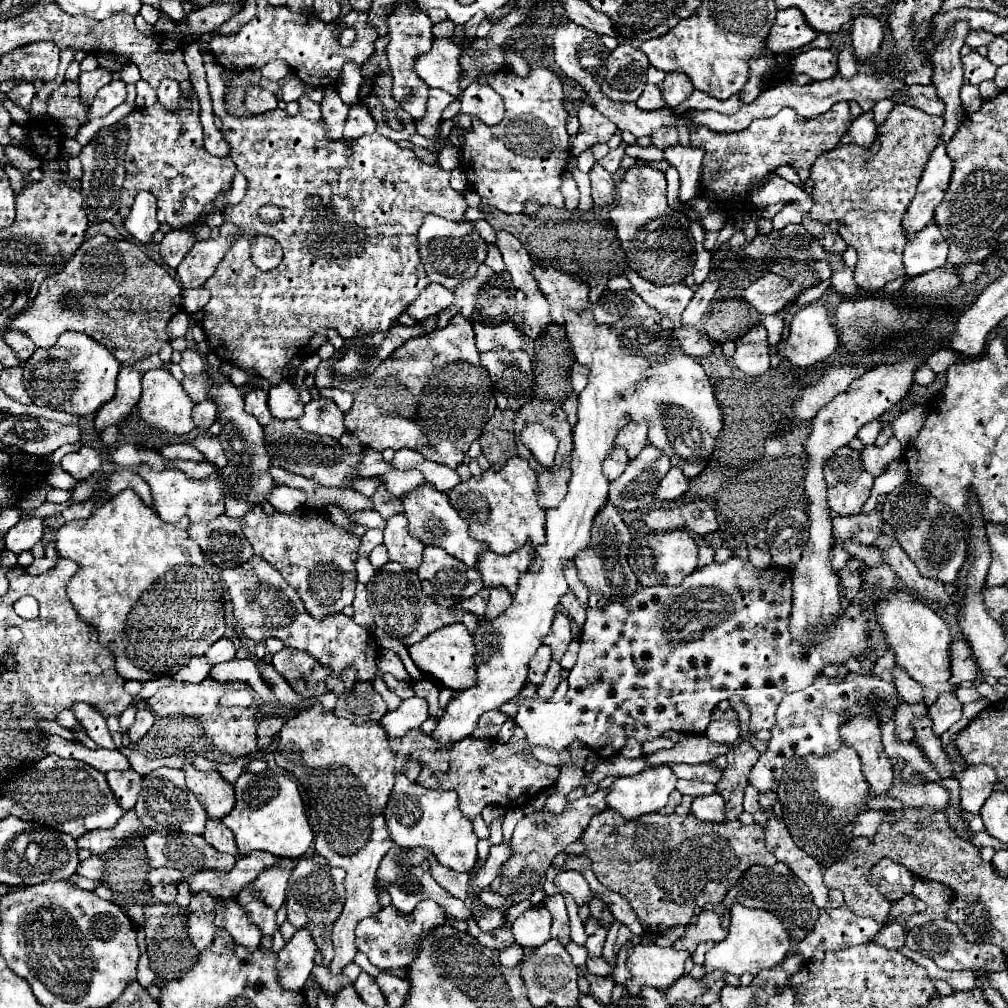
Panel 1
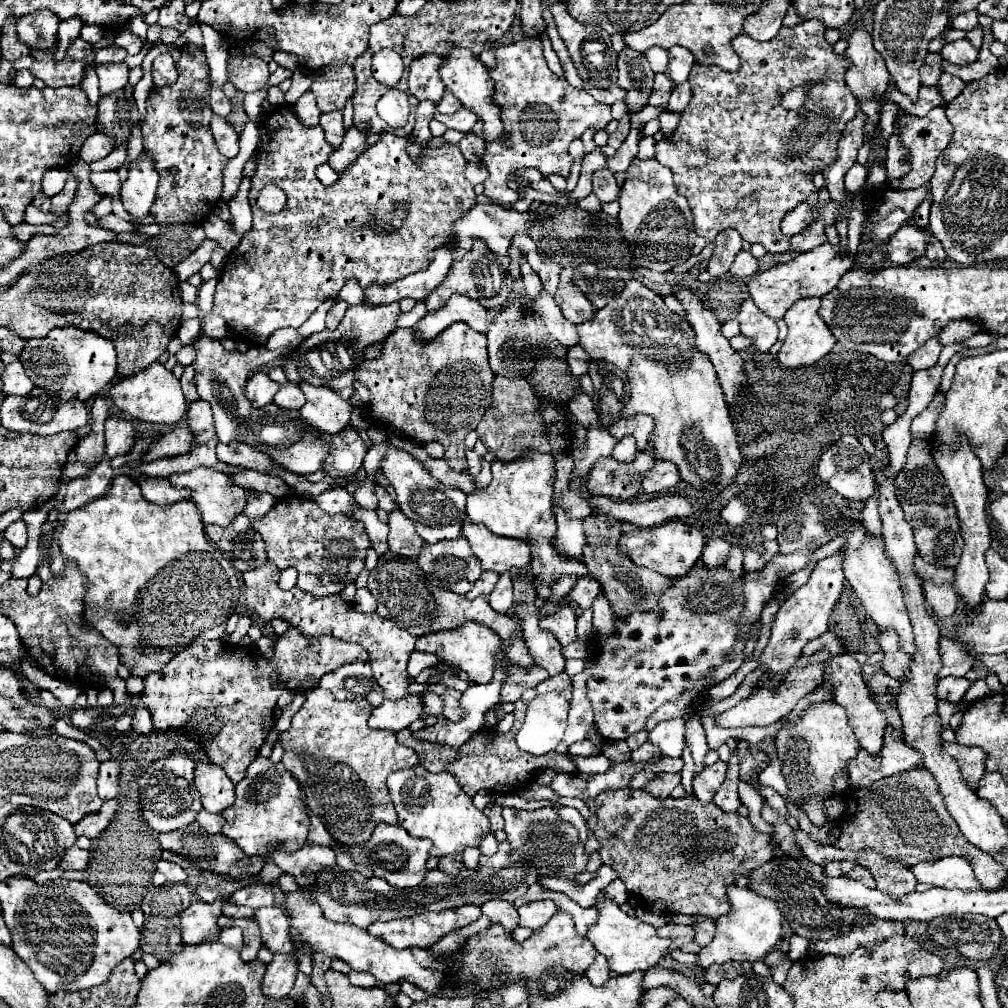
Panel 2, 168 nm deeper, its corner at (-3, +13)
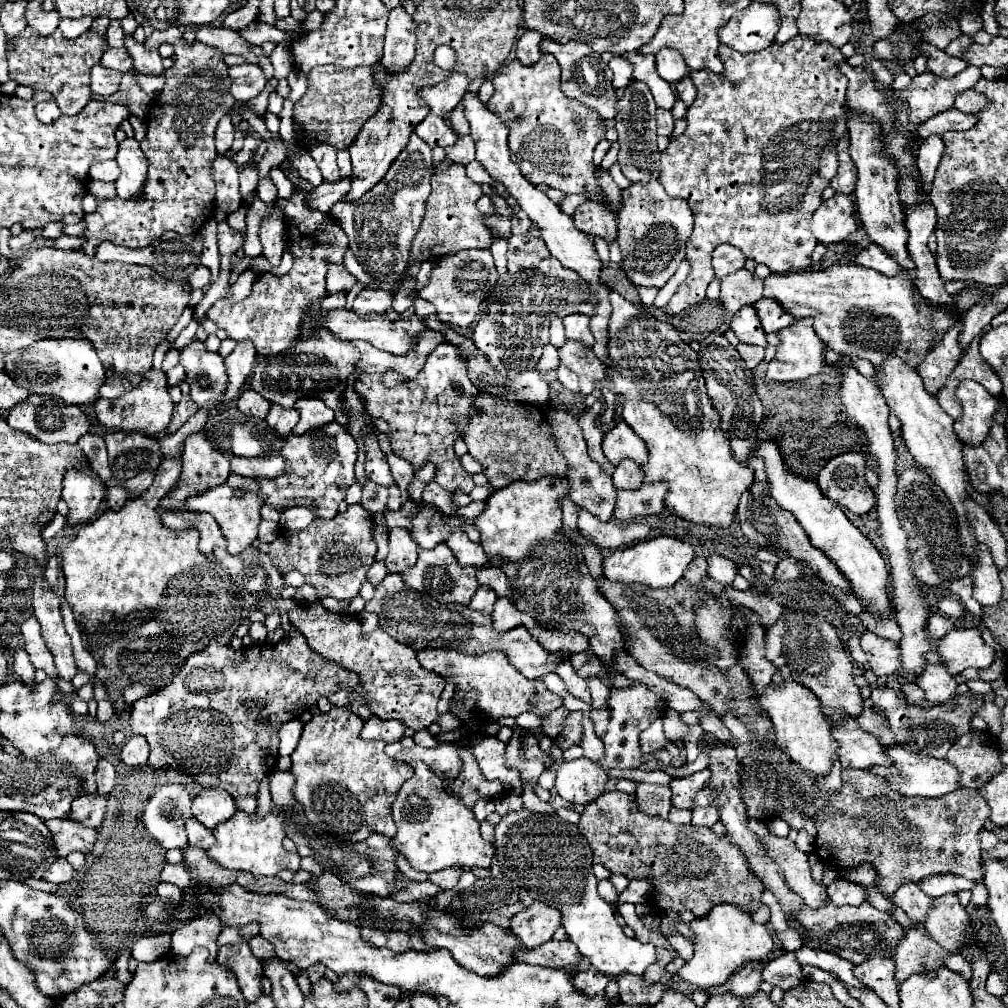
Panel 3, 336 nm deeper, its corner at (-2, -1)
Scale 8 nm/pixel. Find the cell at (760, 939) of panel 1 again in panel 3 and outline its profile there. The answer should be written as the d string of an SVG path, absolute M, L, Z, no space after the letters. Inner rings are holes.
M722 903L714 907L706 917L696 919L692 923L692 931L696 935L696 951L694 957L678 971L678 975L700 989L726 983L734 971L754 961L766 961L774 949L774 941L766 925L752 921L748 913L730 903Z

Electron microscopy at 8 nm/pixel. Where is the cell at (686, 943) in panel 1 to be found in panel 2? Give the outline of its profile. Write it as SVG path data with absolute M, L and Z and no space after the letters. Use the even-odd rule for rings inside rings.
M667 923L667 925L659 927L657 933L659 933L659 937L667 937L667 939L673 941L671 951L673 949L681 949L689 941L693 941L693 935L695 935L691 925L675 925L675 923Z

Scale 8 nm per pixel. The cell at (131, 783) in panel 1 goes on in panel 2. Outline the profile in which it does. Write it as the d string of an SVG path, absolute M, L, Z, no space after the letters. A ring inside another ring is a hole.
M105 761L99 765L99 777L97 777L97 793L105 799L115 799L119 791L119 761Z

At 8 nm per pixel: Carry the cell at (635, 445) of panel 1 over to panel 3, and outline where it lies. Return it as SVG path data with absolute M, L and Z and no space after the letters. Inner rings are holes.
M618 423L612 431L604 435L602 443L604 455L608 457L610 463L620 463L624 457L634 459L638 465L644 465L648 461L648 447L646 443L630 429L626 423Z

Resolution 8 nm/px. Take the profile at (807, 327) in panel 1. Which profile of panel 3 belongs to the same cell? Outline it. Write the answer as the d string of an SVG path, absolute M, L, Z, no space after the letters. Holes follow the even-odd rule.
M798 319L792 327L778 331L778 337L780 337L780 345L776 357L768 363L768 373L766 373L770 381L798 381L822 373L822 369L826 367L826 359L824 359L826 345L814 333L812 319Z

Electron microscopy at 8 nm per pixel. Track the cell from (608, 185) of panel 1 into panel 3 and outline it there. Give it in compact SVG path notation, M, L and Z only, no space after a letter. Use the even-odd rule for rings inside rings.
M586 201L572 215L578 229L588 235L600 235L608 243L616 237L616 217L604 201Z

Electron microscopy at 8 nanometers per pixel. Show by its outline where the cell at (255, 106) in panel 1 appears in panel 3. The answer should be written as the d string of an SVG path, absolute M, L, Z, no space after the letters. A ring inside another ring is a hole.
M244 63L228 67L228 75L232 79L230 91L238 103L246 103L264 91L266 77L258 65Z

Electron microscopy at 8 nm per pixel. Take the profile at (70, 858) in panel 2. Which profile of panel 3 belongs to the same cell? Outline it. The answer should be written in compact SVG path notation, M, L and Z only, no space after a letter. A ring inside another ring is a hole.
M58 857L58 859L46 869L44 879L50 881L50 883L68 883L68 881L72 881L74 873L76 873L74 867L72 867L64 857Z

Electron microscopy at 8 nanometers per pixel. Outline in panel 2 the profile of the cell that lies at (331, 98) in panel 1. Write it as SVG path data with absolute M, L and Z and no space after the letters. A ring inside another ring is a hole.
M323 113L321 123L325 131L325 139L333 149L339 149L343 141L343 115L341 113Z

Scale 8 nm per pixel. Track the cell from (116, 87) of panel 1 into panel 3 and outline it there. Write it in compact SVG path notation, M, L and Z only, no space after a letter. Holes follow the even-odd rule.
M94 65L94 67L92 67L92 73L90 73L90 87L92 87L92 93L102 95L102 97L112 95L112 93L118 91L120 79L122 79L122 73L110 71L110 69L102 67L102 65Z

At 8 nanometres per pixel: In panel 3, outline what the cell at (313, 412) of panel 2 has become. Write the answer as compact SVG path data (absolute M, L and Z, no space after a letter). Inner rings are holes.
M298 399L294 407L300 413L298 425L292 429L294 435L304 435L312 429L320 429L334 421L334 411L328 409L322 399Z

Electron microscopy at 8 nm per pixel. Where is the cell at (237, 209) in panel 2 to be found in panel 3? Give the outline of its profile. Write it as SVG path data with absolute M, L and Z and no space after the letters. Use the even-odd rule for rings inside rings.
M248 165L240 171L240 195L242 199L246 199L248 195L252 195L256 191L258 185L258 173L254 165Z

